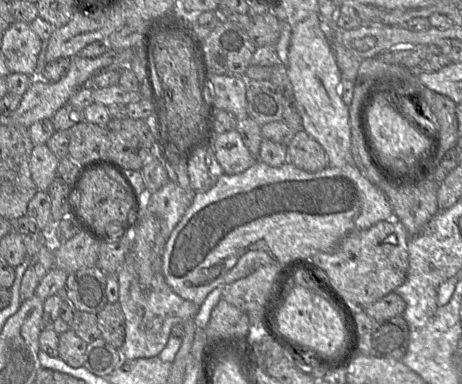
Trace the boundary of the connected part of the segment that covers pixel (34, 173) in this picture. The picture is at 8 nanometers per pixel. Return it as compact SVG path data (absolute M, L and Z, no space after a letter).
M46 143L35 145L30 157L30 172L38 191L47 192L56 178L56 169L60 158L56 156Z

